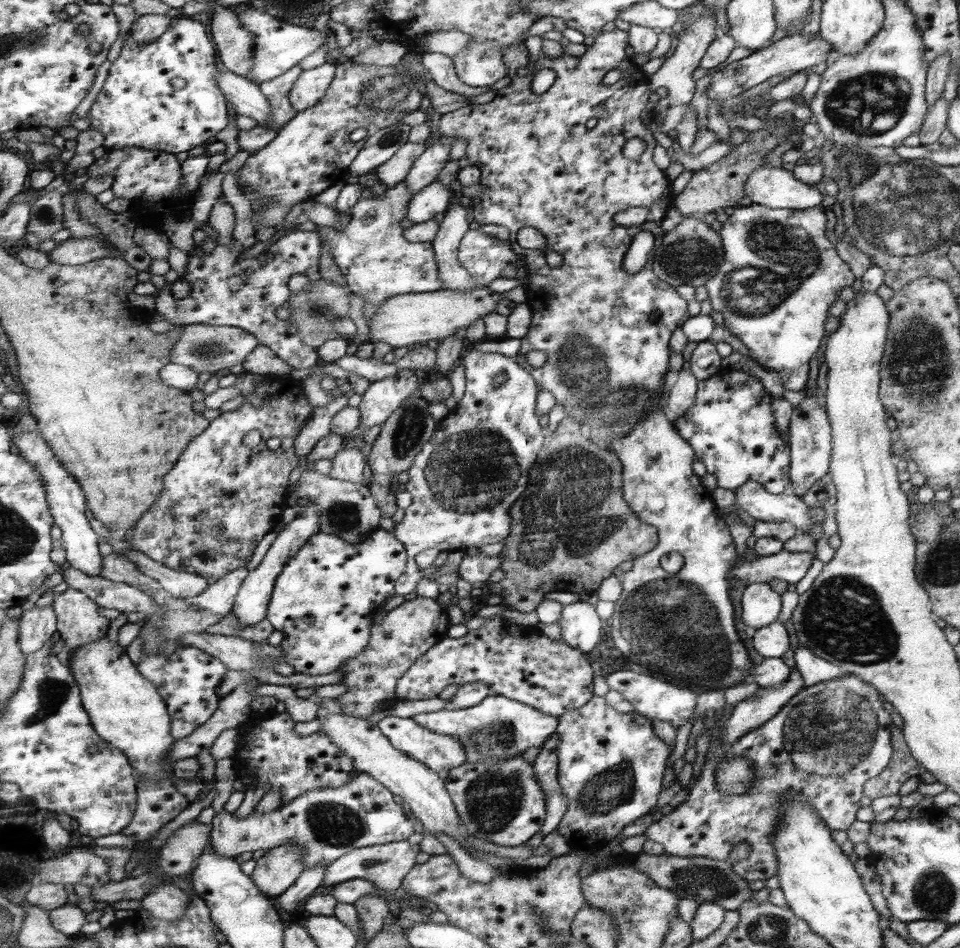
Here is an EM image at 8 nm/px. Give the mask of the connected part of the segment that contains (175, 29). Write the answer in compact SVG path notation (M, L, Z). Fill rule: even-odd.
M177 16L172 19L169 29L147 45L137 43L130 37L123 42L118 58L111 62L103 88L96 96L90 111L89 128L104 135L103 147L109 151L140 146L146 150L163 150L172 154L188 152L196 146L203 146L228 126L228 101L214 78L216 72L216 48L213 38L208 38L206 26L191 17ZM172 80L186 80L183 88L174 88Z

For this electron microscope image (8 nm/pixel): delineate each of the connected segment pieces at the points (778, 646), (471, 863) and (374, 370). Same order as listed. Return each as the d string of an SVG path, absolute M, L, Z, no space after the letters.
M778 620L756 629L752 637L752 648L765 658L781 658L790 648L790 636L783 623Z
M435 831L434 836L442 841L447 854L458 865L460 873L472 882L486 884L499 875L498 869L495 866L491 866L491 864L484 862L484 860L475 859L465 848L462 848L459 842L456 842L447 834Z
M355 354L342 356L335 363L350 373L355 372L358 376L366 378L371 383L382 380L387 376L392 376L392 374L402 370L394 363L384 362L382 358L380 360L373 357L363 359Z

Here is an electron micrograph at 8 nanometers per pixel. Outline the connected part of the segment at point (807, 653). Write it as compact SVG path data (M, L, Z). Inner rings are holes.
M802 643L798 644L798 648L794 652L794 660L796 661L796 668L804 680L804 687L851 675L844 674L839 667L819 658Z

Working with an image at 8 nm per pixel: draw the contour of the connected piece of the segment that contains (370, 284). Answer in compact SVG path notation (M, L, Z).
M403 183L388 189L384 196L360 198L350 212L336 210L338 215L344 214L350 218L350 222L342 232L336 232L326 226L317 226L315 230L326 243L326 250L336 261L348 289L366 299L364 307L366 322L370 322L370 318L376 316L376 311L390 297L442 289L431 244L410 243L404 237L404 228L400 226L406 219L411 198L408 186Z

